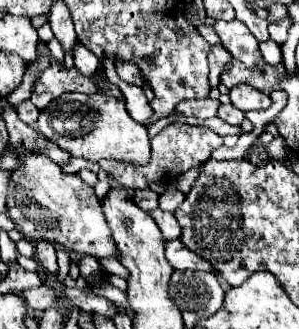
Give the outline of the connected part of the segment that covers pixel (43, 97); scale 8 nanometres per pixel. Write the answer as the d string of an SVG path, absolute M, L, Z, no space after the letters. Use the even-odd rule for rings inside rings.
M39 41L37 45L37 55L41 57L49 57L51 65L47 69L41 71L37 83L33 85L33 93L31 93L31 101L37 109L45 109L49 105L49 101L57 99L63 93L69 91L79 91L79 93L103 93L103 95L113 95L113 97L123 97L121 89L117 85L111 85L105 77L103 77L103 69L97 69L93 75L83 75L77 67L63 67L63 63L59 63L51 53L45 41Z

